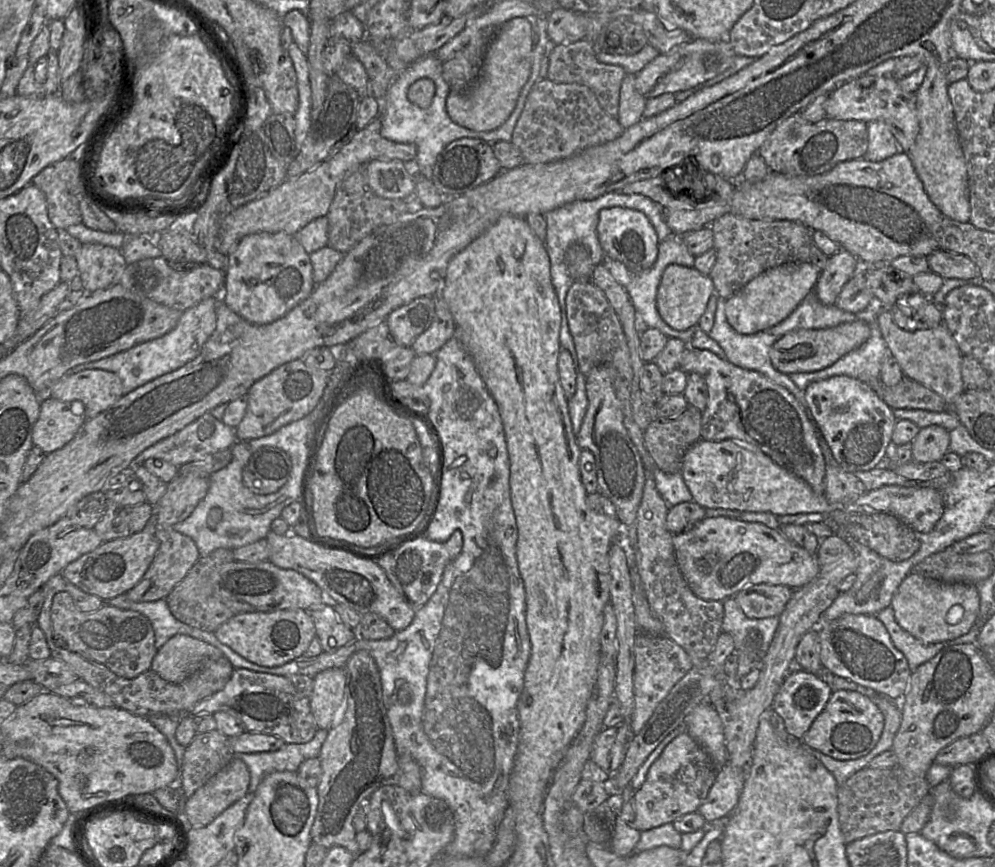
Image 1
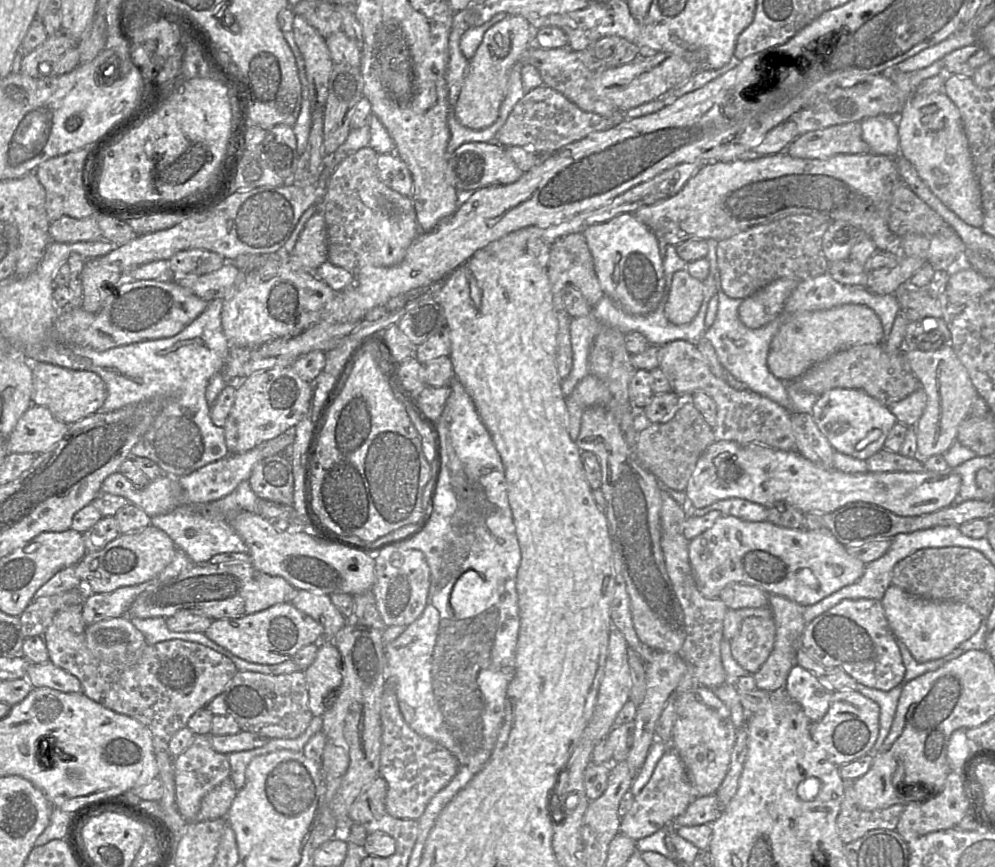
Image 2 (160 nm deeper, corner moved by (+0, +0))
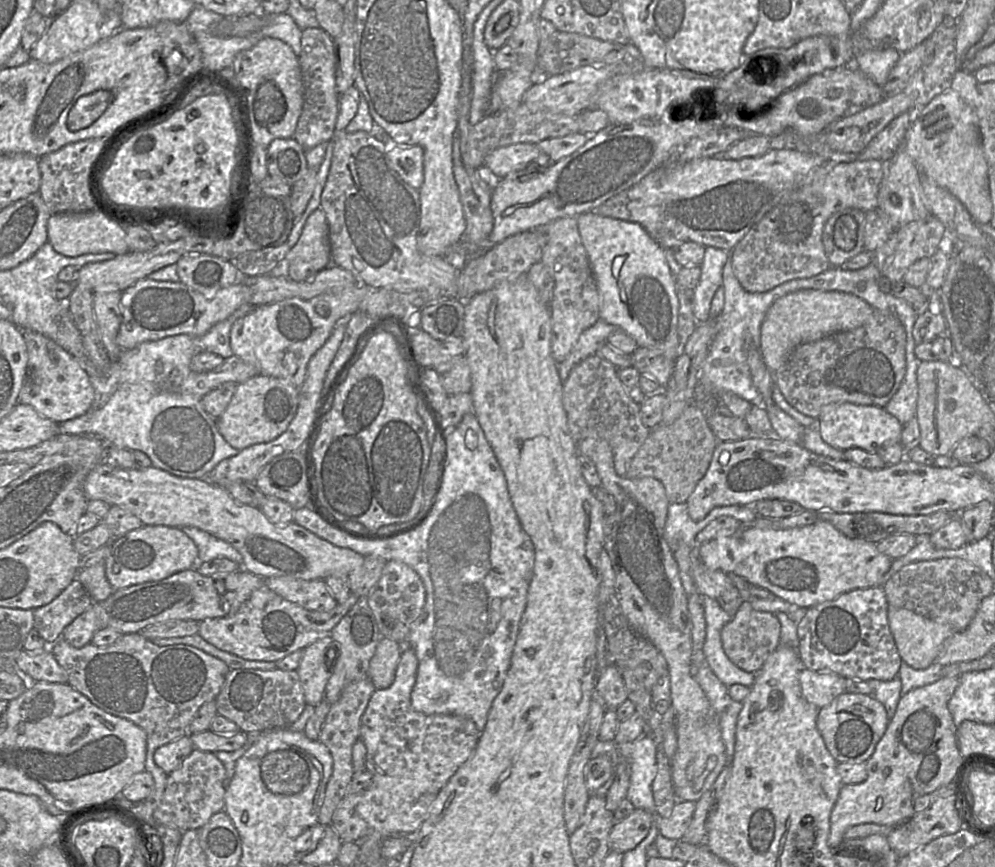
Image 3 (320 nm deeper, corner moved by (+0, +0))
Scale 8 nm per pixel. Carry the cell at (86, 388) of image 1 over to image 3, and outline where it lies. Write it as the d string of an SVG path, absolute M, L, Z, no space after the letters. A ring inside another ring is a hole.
M22 330L28 362L19 403L33 407L40 415L56 423L85 414L91 407L95 391L90 377L81 364L61 346L32 330Z

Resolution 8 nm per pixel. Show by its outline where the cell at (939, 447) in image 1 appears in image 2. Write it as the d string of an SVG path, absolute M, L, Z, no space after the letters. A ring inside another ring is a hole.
M951 344L935 351L905 349L910 368L927 396L925 410L914 426L918 458L927 459L934 455L943 455L956 441L958 428L969 416L978 393Z

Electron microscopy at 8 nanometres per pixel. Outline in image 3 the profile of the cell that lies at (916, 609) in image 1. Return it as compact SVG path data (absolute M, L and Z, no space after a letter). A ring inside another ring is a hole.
M888 605L888 623L901 660L916 670L926 669L932 665L945 640L955 633L948 625L891 605Z

